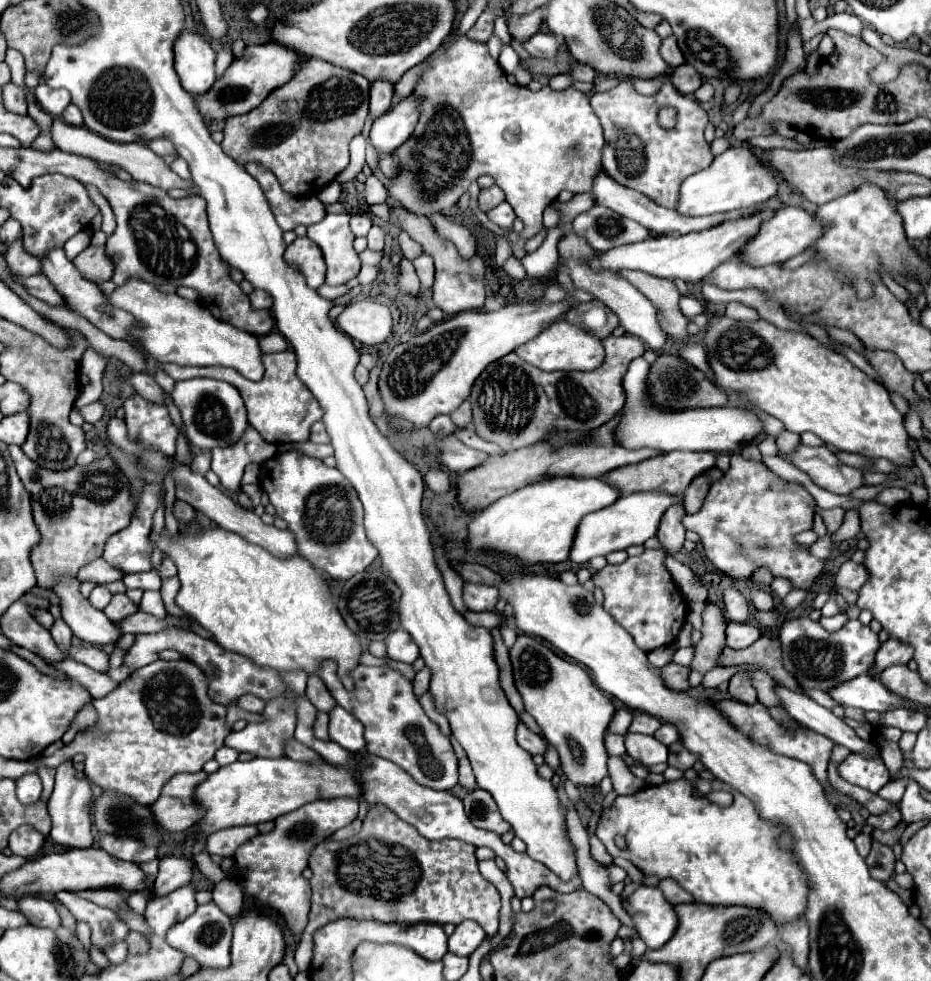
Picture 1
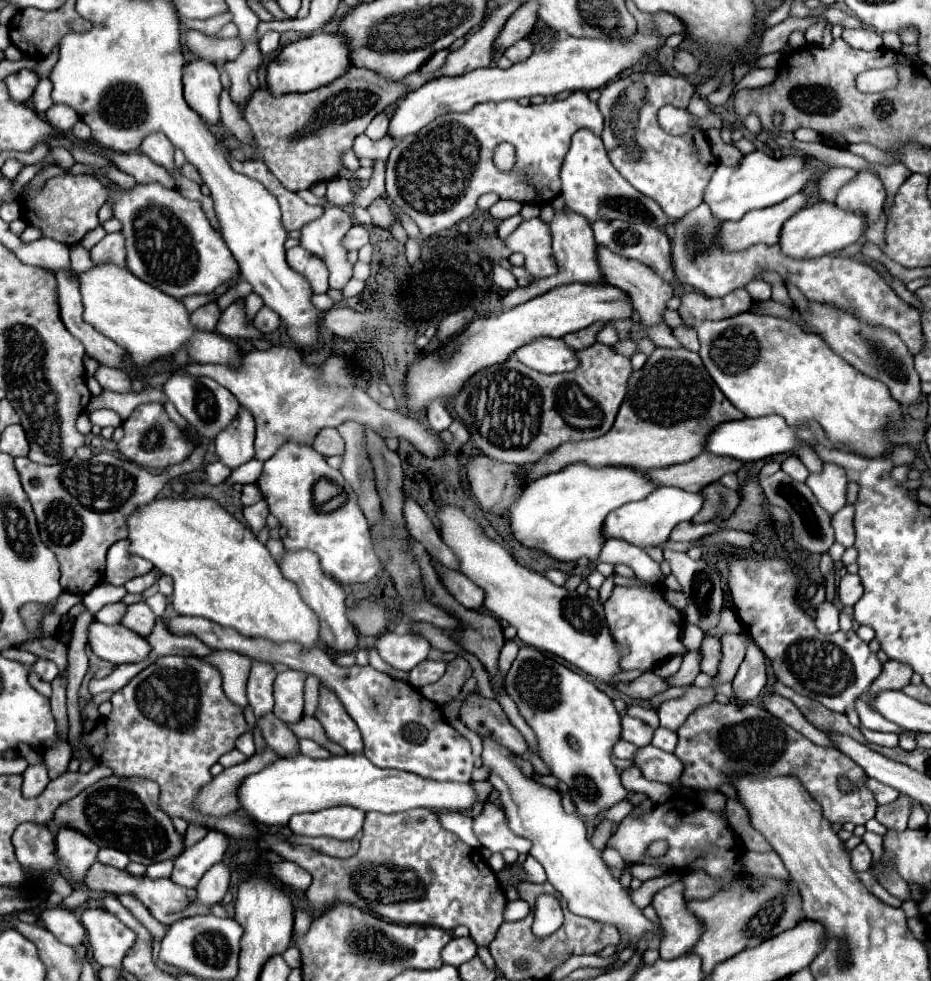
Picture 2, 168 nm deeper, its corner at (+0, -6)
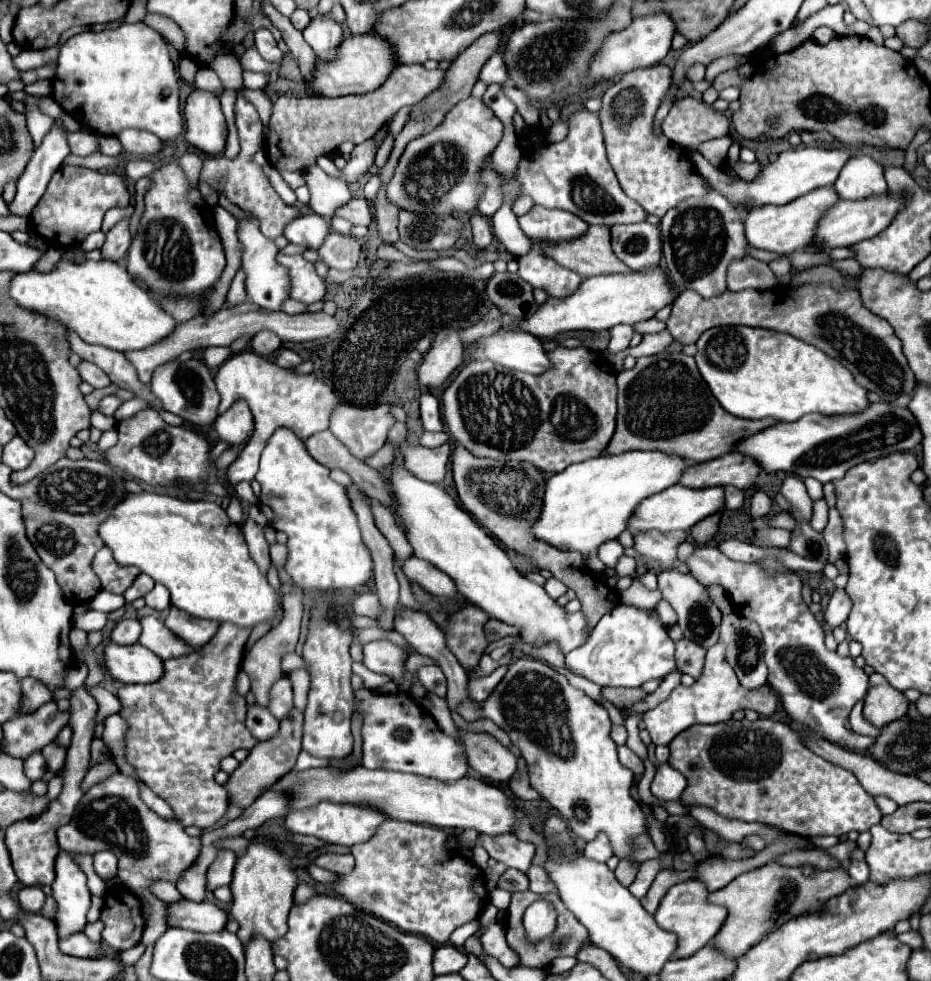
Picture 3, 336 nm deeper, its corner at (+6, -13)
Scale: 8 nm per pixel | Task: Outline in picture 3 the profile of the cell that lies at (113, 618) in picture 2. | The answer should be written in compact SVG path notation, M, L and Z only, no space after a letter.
M125 619L125 621L115 625L115 629L111 633L111 639L117 645L133 645L133 643L137 643L139 635L141 635L141 623Z

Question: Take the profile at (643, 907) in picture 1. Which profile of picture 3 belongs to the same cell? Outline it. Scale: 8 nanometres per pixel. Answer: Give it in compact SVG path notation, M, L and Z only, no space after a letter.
M697 879L673 885L667 891L667 895L661 899L659 909L655 913L657 925L661 929L677 935L677 939L679 939L679 947L675 951L677 957L691 957L701 947L705 947L717 935L717 931L723 927L725 919L727 919L727 909L723 905L711 903L709 889L703 883L697 883Z

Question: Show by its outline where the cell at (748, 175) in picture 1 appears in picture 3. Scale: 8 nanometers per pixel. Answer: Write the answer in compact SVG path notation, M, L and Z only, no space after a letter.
M805 147L805 149L783 151L777 157L777 161L773 161L769 167L763 167L761 175L753 183L747 183L743 179L731 181L729 175L725 175L717 167L713 167L697 151L689 151L689 157L693 159L697 171L709 181L709 185L713 189L723 193L735 207L745 205L747 209L751 209L751 207L763 207L763 205L785 205L817 187L833 185L837 181L839 171L843 169L843 165L851 159L851 153L845 149L823 149L823 147Z

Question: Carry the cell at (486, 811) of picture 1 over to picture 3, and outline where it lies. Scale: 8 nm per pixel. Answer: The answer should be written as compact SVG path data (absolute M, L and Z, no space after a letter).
M479 835L479 843L487 849L487 853L499 861L505 863L511 869L517 869L521 873L527 873L535 855L535 845L519 841L515 835Z

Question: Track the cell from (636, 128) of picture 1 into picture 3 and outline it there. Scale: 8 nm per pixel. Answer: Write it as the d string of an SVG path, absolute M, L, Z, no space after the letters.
M663 63L651 65L651 67L643 67L643 69L635 69L625 73L617 83L613 83L605 95L603 95L603 109L599 111L601 117L601 125L603 125L603 135L605 135L605 145L607 145L607 157L617 173L617 179L623 187L623 191L637 201L647 213L663 217L671 207L675 207L679 201L687 199L687 197L701 197L705 195L709 189L703 187L703 177L697 173L695 165L691 163L691 159L687 157L685 149L679 145L673 145L667 137L657 137L653 135L653 117L659 109L659 103L663 99L663 95L667 93L671 83L671 69Z

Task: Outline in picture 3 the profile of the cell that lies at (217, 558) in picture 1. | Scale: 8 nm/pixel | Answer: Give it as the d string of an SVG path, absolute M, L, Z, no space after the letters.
M149 491L127 493L125 499L113 507L109 519L99 525L99 537L113 551L117 563L135 565L155 583L165 585L171 593L171 603L193 617L213 619L219 623L231 621L239 627L253 627L261 621L273 621L277 613L277 593L271 589L267 577L249 557L241 529L229 521L225 509L211 501L177 499Z

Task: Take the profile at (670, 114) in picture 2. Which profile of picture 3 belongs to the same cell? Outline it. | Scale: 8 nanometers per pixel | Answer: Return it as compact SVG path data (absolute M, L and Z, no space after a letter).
M685 97L671 107L663 121L663 135L671 143L697 147L703 141L721 137L721 133L729 133L729 125L731 121L721 111L711 109L699 99Z

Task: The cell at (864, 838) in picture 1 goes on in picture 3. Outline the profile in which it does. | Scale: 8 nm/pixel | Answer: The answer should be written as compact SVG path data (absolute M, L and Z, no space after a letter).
M851 861L847 871L849 871L853 883L857 883L857 885L861 885L861 883L865 883L869 879L869 867L867 867L865 861Z

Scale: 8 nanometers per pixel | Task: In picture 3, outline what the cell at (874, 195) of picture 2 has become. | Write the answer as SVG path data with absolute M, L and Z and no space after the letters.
M857 155L843 167L839 179L835 181L835 189L841 199L863 199L885 193L887 183L883 177L883 165L873 157Z

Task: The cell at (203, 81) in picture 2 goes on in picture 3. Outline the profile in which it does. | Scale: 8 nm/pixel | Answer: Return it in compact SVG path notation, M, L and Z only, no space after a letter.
M193 89L185 105L185 139L205 155L221 155L227 141L227 123L219 99L211 91Z

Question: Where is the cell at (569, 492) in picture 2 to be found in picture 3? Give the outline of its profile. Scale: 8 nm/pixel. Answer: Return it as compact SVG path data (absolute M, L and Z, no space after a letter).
M627 451L621 455L601 455L573 463L569 469L555 473L551 479L547 479L543 511L537 523L533 525L533 535L561 551L579 551L585 557L589 569L603 573L607 567L597 559L597 547L609 539L617 539L627 529L627 523L633 517L637 505L645 497L651 497L671 485L677 485L689 465L691 463L687 459L679 459L663 451Z

